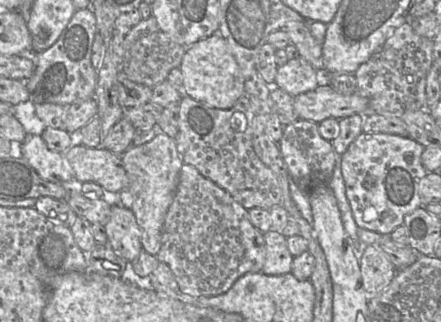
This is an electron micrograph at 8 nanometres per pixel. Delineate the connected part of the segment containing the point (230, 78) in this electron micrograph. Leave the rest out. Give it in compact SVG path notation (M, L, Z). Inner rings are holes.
M218 33L187 47L179 68L183 76L184 96L189 96L208 107L230 109L245 94L241 69L230 51L227 40Z

